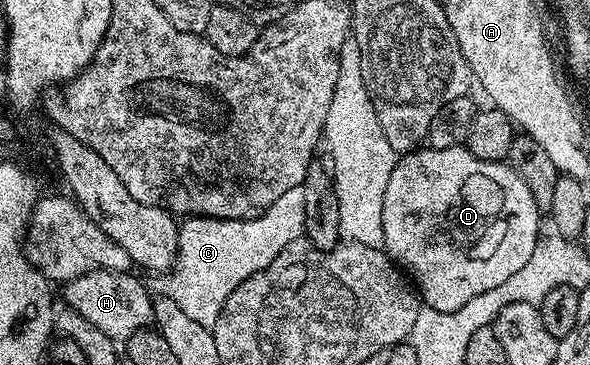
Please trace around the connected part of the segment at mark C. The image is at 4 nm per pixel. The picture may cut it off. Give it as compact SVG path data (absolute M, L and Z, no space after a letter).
M302 186L291 188L288 192L285 192L280 199L275 200L265 210L261 217L237 221L204 218L202 216L188 217L179 226L178 252L175 254L172 269L165 275L154 277L157 279L152 283L150 282L150 291L173 300L189 320L194 320L202 327L212 329L216 324L216 318L220 314L225 300L229 298L232 292L249 276L255 275L259 270L263 270L271 264L289 244L304 237L304 226L305 192Z

